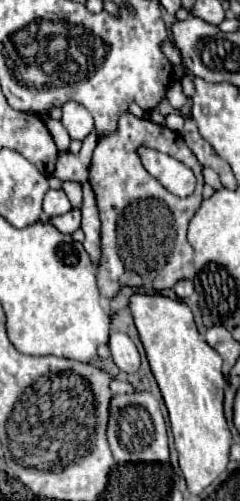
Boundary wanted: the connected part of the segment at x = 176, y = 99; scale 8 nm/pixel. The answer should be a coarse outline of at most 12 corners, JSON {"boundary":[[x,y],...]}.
{"boundary":[[172,82],[168,88],[168,102],[174,108],[186,104],[180,82]]}

